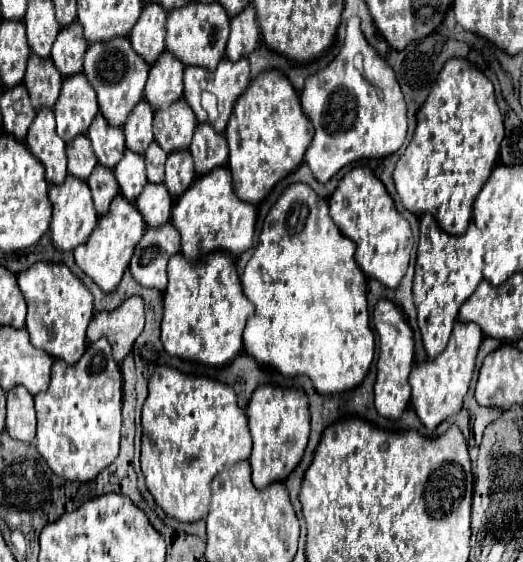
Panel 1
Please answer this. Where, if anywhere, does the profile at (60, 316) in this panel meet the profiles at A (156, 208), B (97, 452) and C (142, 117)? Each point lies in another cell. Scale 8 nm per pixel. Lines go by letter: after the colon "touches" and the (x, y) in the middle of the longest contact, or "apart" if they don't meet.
A: apart
B: touches (73, 363)
C: apart

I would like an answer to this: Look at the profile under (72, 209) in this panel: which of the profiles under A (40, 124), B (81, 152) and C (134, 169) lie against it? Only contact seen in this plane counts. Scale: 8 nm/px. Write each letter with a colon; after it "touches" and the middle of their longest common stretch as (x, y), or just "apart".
A: touches (58, 183)
B: touches (77, 177)
C: apart

